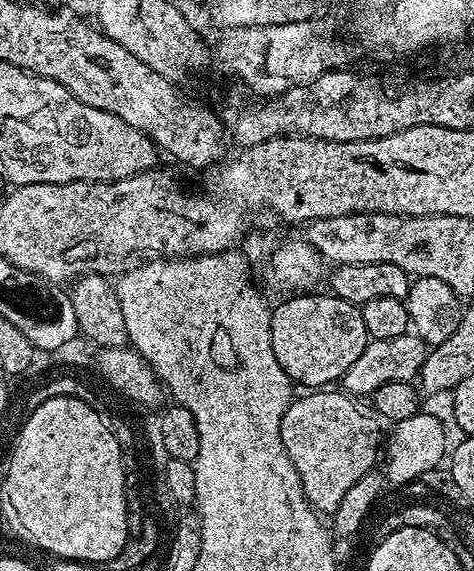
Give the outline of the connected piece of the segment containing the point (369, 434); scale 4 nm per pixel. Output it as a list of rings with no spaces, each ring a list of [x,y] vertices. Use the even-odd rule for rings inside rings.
[[[311,390],[306,393],[308,396],[303,396],[300,398],[300,400],[299,397],[292,399],[291,405],[287,407],[285,414],[281,418],[281,442],[285,446],[285,450],[289,454],[289,458],[293,462],[293,466],[299,475],[299,484],[303,487],[303,497],[305,497],[305,499],[310,502],[311,507],[320,514],[326,514],[326,512],[327,514],[334,514],[338,508],[338,503],[341,502],[341,498],[343,498],[344,495],[348,493],[349,488],[353,486],[353,484],[357,482],[357,480],[361,478],[362,475],[374,469],[377,464],[375,463],[375,459],[377,459],[378,456],[380,459],[381,456],[381,436],[379,440],[380,421],[376,419],[376,417],[372,415],[370,411],[368,411],[369,413],[362,412],[362,410],[359,409],[357,405],[355,405],[358,403],[356,403],[356,401],[352,399],[348,393],[342,390],[336,390],[336,392],[331,391],[335,390]]]

